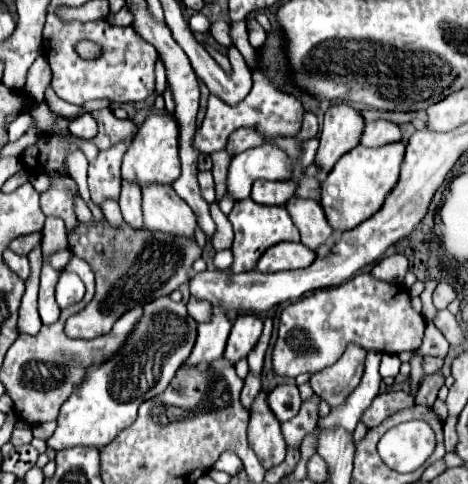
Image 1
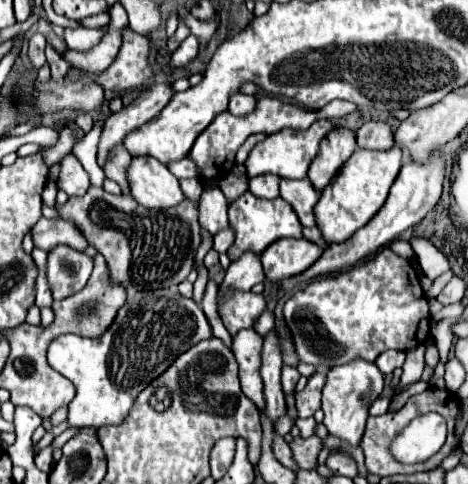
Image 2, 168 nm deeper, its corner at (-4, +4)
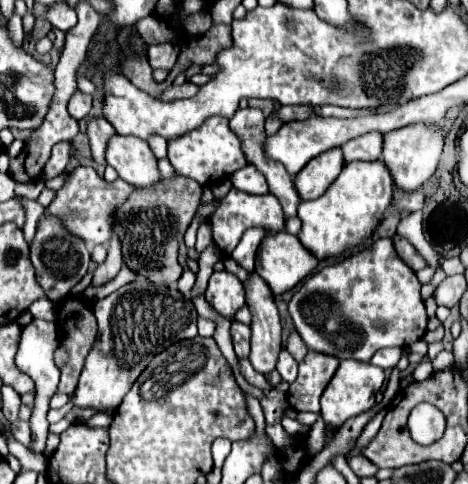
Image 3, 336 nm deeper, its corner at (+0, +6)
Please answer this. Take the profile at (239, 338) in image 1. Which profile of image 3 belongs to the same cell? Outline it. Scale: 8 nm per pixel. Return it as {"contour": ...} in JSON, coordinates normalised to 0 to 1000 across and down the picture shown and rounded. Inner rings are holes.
{"contour":[[[483,558],[457,562],[449,570],[444,599],[440,599],[436,612],[457,632],[457,640],[466,649],[474,649],[479,657],[487,657],[487,661],[496,661],[504,640],[517,636],[521,624],[526,624],[521,620],[526,603],[521,603],[517,583],[500,566],[491,566]]]}

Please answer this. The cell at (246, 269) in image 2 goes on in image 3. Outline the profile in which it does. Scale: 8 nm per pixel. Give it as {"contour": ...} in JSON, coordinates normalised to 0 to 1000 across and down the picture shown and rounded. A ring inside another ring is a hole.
{"contour":[[[530,471],[530,479],[521,479],[513,504],[500,512],[496,533],[521,550],[530,562],[543,558],[543,537],[547,537],[547,517],[560,500],[560,492],[568,488],[564,471]]]}

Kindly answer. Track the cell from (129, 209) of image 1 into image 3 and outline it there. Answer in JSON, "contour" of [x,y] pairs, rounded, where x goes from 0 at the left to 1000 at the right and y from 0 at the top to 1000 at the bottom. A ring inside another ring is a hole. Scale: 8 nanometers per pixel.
{"contour":[[[197,244],[188,248],[188,289],[192,289],[192,306],[197,306],[197,326],[209,339],[226,339],[222,331],[222,310],[226,310],[226,293],[239,277],[248,277],[248,269],[239,264],[239,256],[231,256],[226,244]]]}

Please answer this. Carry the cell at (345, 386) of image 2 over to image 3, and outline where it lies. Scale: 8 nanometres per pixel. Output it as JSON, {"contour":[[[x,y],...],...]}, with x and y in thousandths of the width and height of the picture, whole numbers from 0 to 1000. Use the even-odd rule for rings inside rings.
{"contour":[[[731,744],[714,781],[705,785],[705,793],[697,798],[688,822],[684,822],[684,855],[692,864],[697,876],[709,876],[709,880],[731,880],[744,864],[769,855],[769,851],[782,851],[791,847],[803,826],[799,814],[816,802],[821,793],[821,764],[791,752],[791,748],[761,748],[761,744]]]}

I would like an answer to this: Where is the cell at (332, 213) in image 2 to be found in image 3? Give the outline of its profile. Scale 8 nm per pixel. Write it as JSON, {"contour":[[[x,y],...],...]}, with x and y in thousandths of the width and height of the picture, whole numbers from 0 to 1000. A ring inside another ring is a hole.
{"contour":[[[812,331],[795,339],[778,335],[739,339],[692,405],[662,417],[641,417],[637,426],[637,450],[645,455],[645,471],[637,479],[641,500],[679,537],[731,529],[739,517],[774,504],[799,483],[829,426],[838,421],[838,384],[842,384],[838,364],[821,343],[821,335]]]}

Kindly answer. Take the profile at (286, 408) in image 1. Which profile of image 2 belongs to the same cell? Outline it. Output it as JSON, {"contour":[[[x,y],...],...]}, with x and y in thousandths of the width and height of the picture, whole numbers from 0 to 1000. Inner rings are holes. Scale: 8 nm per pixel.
{"contour":[[[624,756],[603,760],[603,806],[607,806],[607,814],[628,814],[628,798],[632,798],[637,781],[641,781],[641,769],[632,760],[624,760]]]}

